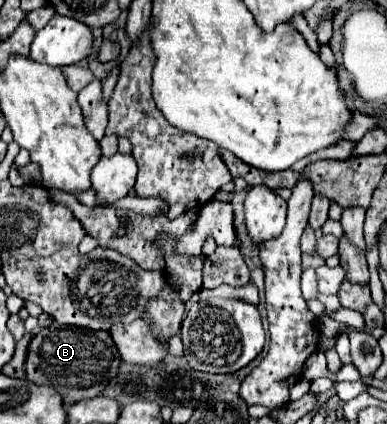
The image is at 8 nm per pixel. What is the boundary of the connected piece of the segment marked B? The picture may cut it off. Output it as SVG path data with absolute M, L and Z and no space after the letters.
M56 321L50 327L40 329L30 345L24 363L26 379L38 385L54 387L62 399L64 407L78 403L80 399L98 397L110 383L112 377L118 375L122 359L108 331L92 331L84 327L68 327L58 325Z

